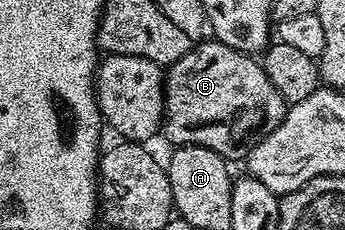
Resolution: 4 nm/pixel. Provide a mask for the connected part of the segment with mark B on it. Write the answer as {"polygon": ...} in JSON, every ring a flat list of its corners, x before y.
{"polygon":[[203,40,194,50,187,52,187,56,183,56,178,62,168,67,167,77,164,79,164,98,165,98,165,117,163,125,163,134,173,141,174,147,179,146,202,146,203,148,211,148,215,152,219,152,219,156,223,156,226,160,234,160,233,158,244,159,253,146,261,139,274,130,280,122,285,121,285,112,287,103,283,96,279,96,279,88,275,88,275,84,271,84,271,80,267,80,267,72,261,66,260,61,252,54,245,54,241,50,231,48,227,44,216,40]]}

